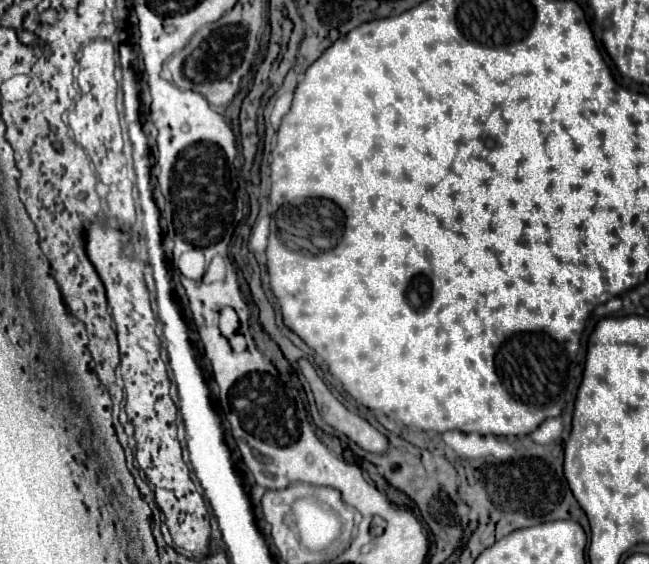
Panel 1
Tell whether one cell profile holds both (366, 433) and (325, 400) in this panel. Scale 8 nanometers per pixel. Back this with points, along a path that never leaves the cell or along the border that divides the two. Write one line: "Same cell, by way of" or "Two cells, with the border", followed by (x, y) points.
Same cell, by way of (347, 418)

